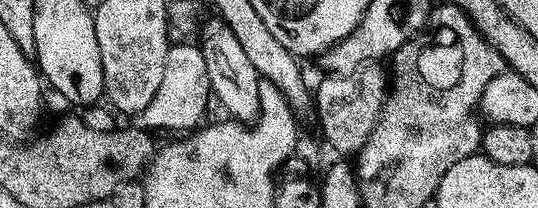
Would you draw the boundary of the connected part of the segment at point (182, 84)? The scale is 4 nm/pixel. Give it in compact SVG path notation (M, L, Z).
M168 45L167 55L165 56L165 72L161 76L161 85L158 86L157 92L153 96L153 100L149 100L149 104L144 110L137 115L137 122L142 129L148 132L156 132L155 130L183 130L179 132L191 132L196 129L204 121L203 113L207 110L207 101L212 101L213 95L211 93L211 85L209 84L209 68L205 68L205 56L202 49L198 45L193 46L172 46Z

